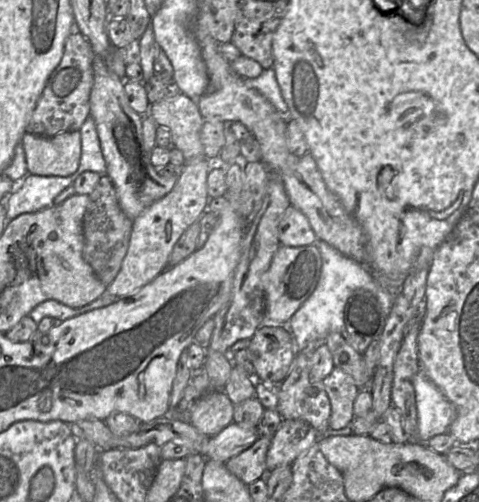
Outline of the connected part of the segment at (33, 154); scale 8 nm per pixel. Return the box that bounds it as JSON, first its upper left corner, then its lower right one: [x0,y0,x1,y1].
[21,131,81,177]

